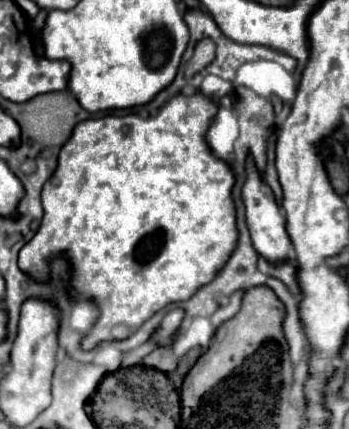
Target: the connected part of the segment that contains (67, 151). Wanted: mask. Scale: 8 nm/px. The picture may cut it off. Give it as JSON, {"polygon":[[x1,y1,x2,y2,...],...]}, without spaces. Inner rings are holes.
{"polygon":[[199,90,193,92,191,96,177,94,159,110,159,114,155,118,141,118,137,114,127,114,127,116,89,118,85,122,79,122,75,126,69,142,61,148,57,170,55,170,53,178,45,184,43,194,41,194,43,210,45,210,41,228,35,234,35,238,29,244,25,244,23,250,19,252,19,268,23,272,31,274,33,278,45,282,45,280,49,280,49,276,47,276,49,260,53,256,61,254,61,252,65,252,69,256,69,260,73,264,73,280,71,280,73,298,77,298,77,300,81,300,81,298,83,300,95,300,99,304,99,310,101,310,99,320,95,322,93,330,83,340,83,348,85,350,93,348,101,340,123,340,123,338,129,338,155,312,163,310,169,304,189,300,201,286,209,284,217,276,217,272,225,266,225,262,233,254,233,250,237,246,237,236,239,236,239,232,237,232,237,212,235,212,235,204,233,204,233,198,231,198,231,190,235,186,235,176,233,176,231,166,225,160,217,158,211,152,211,148,209,148,209,144,205,140,207,128,209,128,211,120,217,116,217,110,219,110,217,102,211,96,201,94]]}

